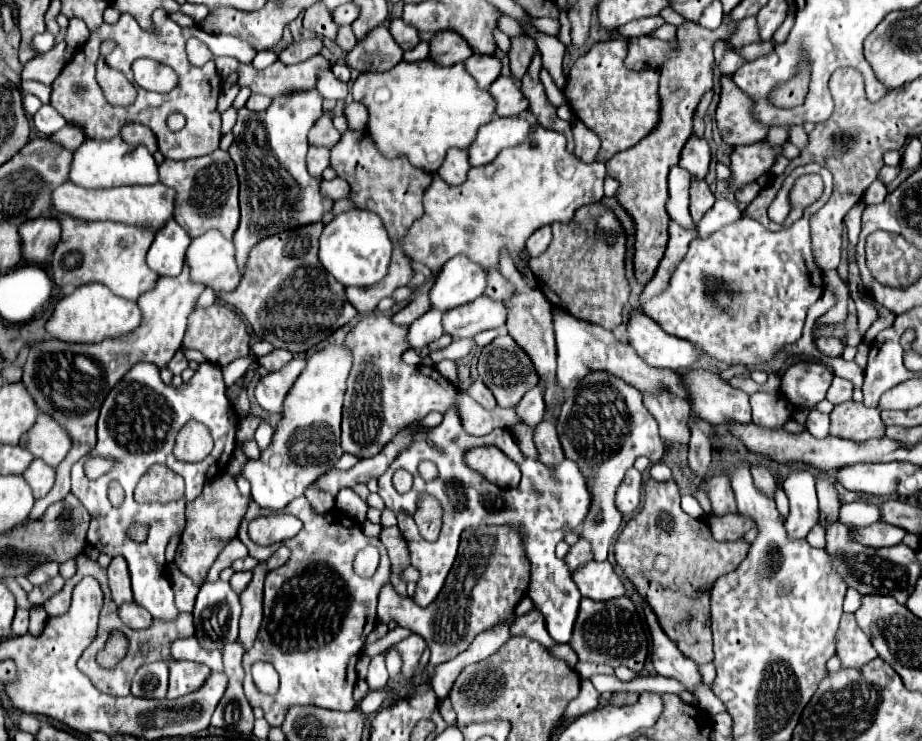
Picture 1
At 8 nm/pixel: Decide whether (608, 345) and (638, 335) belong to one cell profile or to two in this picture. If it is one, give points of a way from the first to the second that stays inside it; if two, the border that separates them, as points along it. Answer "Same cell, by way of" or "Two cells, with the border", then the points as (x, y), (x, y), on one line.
Two cells, with the border (635, 308), (629, 314), (629, 324), (627, 324), (629, 344), (639, 355), (639, 358), (643, 359), (643, 362), (646, 362), (653, 368), (661, 368)

